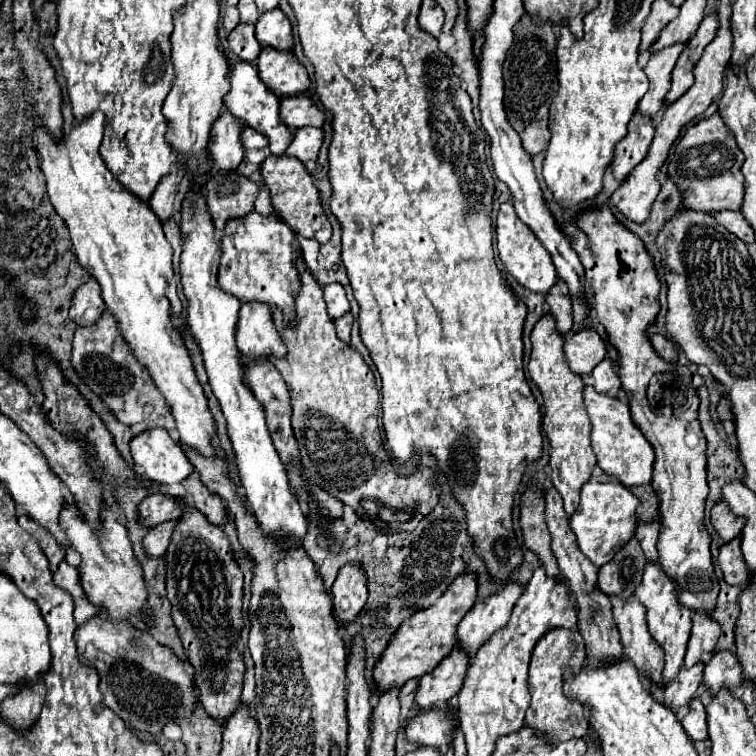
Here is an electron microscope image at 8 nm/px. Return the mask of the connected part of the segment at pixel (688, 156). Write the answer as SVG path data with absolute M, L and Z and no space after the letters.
M715 112L713 116L691 126L685 132L685 136L675 142L675 146L669 152L667 164L669 164L669 176L675 180L677 188L685 192L683 204L687 208L713 214L715 220L719 220L719 224L723 224L731 234L741 238L745 244L755 244L755 234L747 224L747 220L743 218L743 214L739 212L745 194L743 174L741 174L743 160L745 156L739 150L735 138L731 136L729 128L723 124L719 112Z

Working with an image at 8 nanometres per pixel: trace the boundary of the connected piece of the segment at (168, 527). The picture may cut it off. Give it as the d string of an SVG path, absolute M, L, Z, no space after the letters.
M175 520L163 522L163 524L155 526L155 528L151 528L149 534L143 538L143 554L147 558L163 556L163 552L167 550L167 544L169 544L173 528L175 528Z

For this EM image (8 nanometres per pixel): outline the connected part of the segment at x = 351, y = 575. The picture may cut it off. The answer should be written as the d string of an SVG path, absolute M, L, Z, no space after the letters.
M345 564L331 588L333 612L339 622L353 620L367 602L367 572L357 564Z

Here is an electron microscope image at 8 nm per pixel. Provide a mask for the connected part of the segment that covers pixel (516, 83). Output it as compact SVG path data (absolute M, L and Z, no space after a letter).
M525 14L515 24L515 40L507 52L507 60L503 66L507 120L515 128L515 132L521 136L523 150L527 150L529 156L541 154L551 138L547 128L549 124L547 114L549 114L551 100L555 98L555 92L559 88L555 46L557 46L555 30L549 24L543 28L535 26L531 18Z

